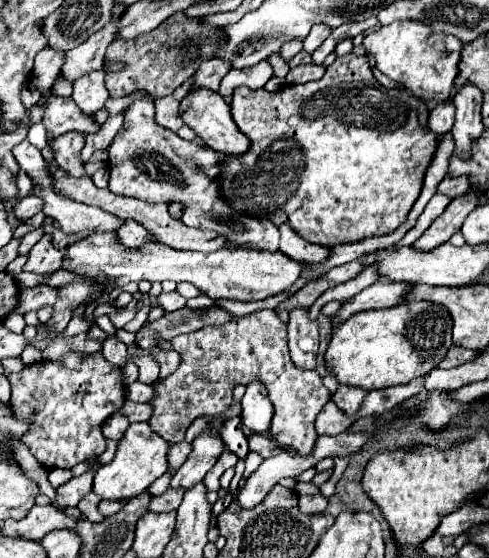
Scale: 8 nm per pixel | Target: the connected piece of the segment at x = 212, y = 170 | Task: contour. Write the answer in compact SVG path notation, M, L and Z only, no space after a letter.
M136 99L124 111L122 129L108 147L108 189L116 195L134 197L146 203L180 201L186 205L182 223L196 229L218 231L226 239L228 249L254 245L270 253L278 251L280 237L274 223L266 223L264 219L242 219L242 215L234 215L226 203L218 203L218 189L214 187L218 159L222 159L222 153L194 141L184 141L174 131L158 125L154 121L152 99Z

